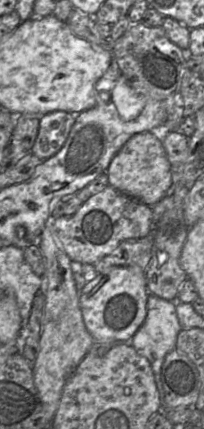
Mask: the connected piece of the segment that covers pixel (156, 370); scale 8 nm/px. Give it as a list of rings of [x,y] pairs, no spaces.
[[[149,294],[143,324],[129,342],[123,342],[130,343],[138,354],[149,361],[161,398],[161,410],[164,400],[161,368],[165,356],[176,348],[177,335],[181,330],[175,303]]]

